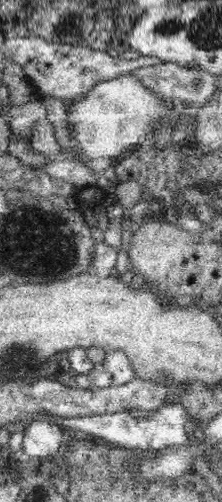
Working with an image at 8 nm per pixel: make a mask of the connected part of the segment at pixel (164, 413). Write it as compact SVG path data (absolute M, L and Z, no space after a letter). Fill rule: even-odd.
M179 403L166 404L152 412L122 410L120 412L86 417L62 416L63 429L72 435L93 435L116 447L134 448L142 452L158 452L168 447L185 449L190 446L188 432L184 424L190 420L187 410Z

